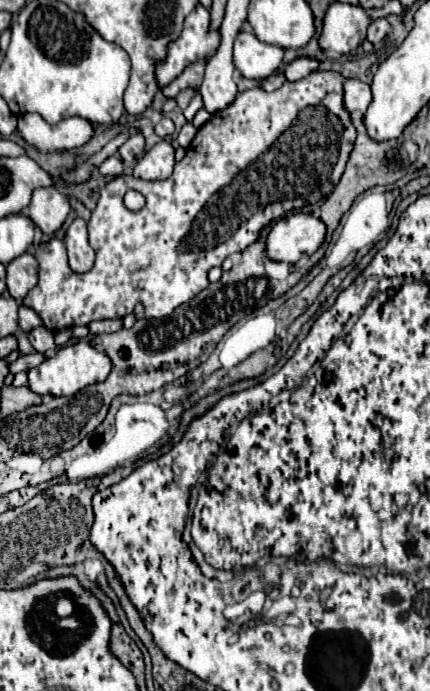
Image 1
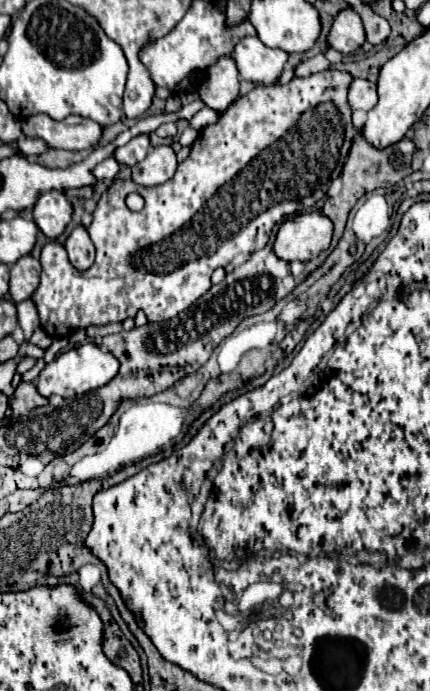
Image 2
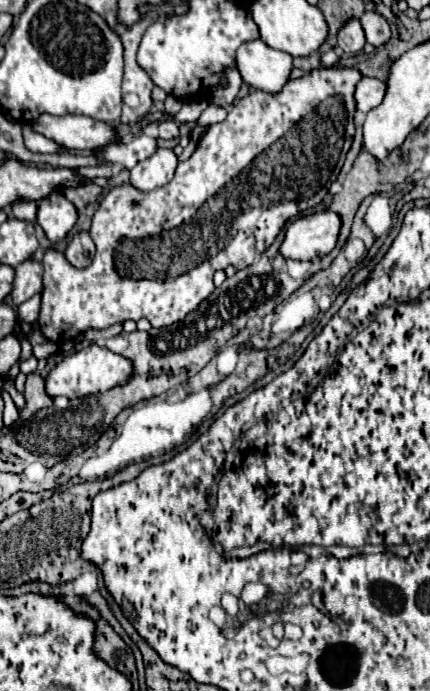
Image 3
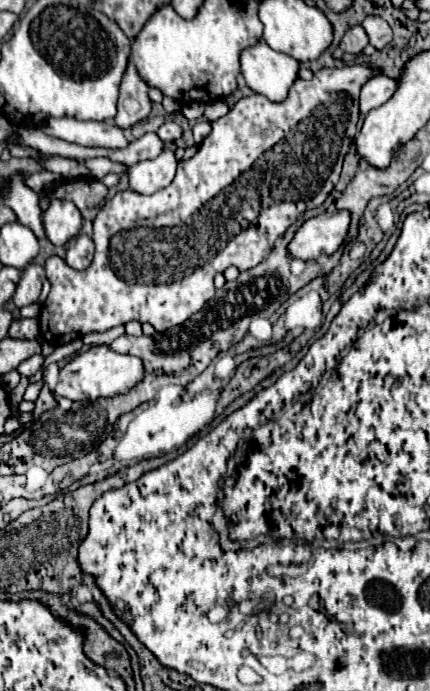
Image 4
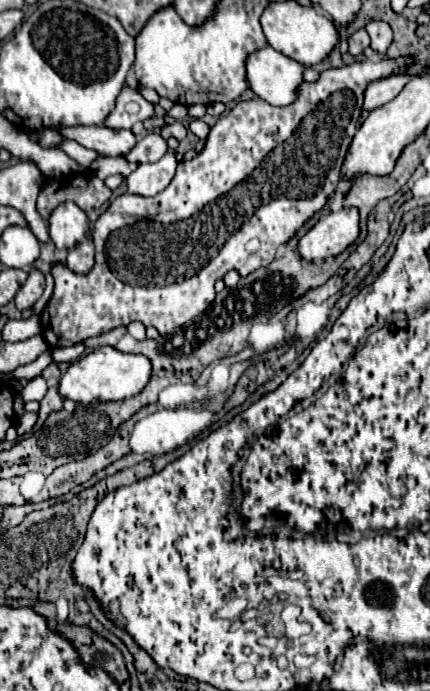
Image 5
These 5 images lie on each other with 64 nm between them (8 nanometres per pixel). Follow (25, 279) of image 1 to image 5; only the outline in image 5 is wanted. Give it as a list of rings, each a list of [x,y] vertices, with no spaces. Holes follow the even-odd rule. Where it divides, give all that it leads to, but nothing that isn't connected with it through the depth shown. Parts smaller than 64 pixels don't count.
[[[30,270],[26,282],[20,286],[14,302],[16,302],[16,308],[18,310],[24,310],[24,308],[32,308],[34,302],[42,296],[42,290],[44,290],[44,274],[40,270]]]

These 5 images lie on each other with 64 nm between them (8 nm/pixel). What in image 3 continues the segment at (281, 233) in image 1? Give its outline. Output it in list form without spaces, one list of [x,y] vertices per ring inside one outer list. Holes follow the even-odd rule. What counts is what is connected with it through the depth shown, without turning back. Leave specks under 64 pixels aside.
[[[314,212],[292,220],[284,232],[280,254],[290,260],[312,260],[328,254],[338,240],[340,218],[334,212]]]

